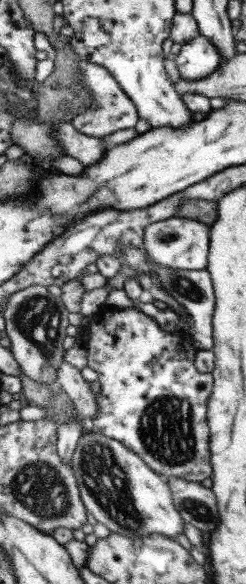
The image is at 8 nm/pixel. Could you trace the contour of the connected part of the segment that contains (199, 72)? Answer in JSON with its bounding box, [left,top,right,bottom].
[174,35,219,81]

